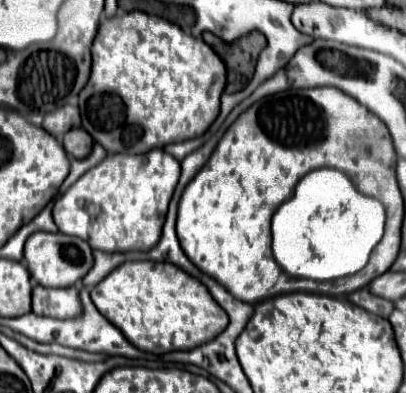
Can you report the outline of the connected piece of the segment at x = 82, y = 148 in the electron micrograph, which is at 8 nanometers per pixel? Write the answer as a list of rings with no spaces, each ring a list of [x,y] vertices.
[[[70,129],[66,135],[64,135],[64,149],[70,157],[76,157],[76,159],[84,159],[90,151],[92,151],[92,137],[84,131],[84,129]]]

